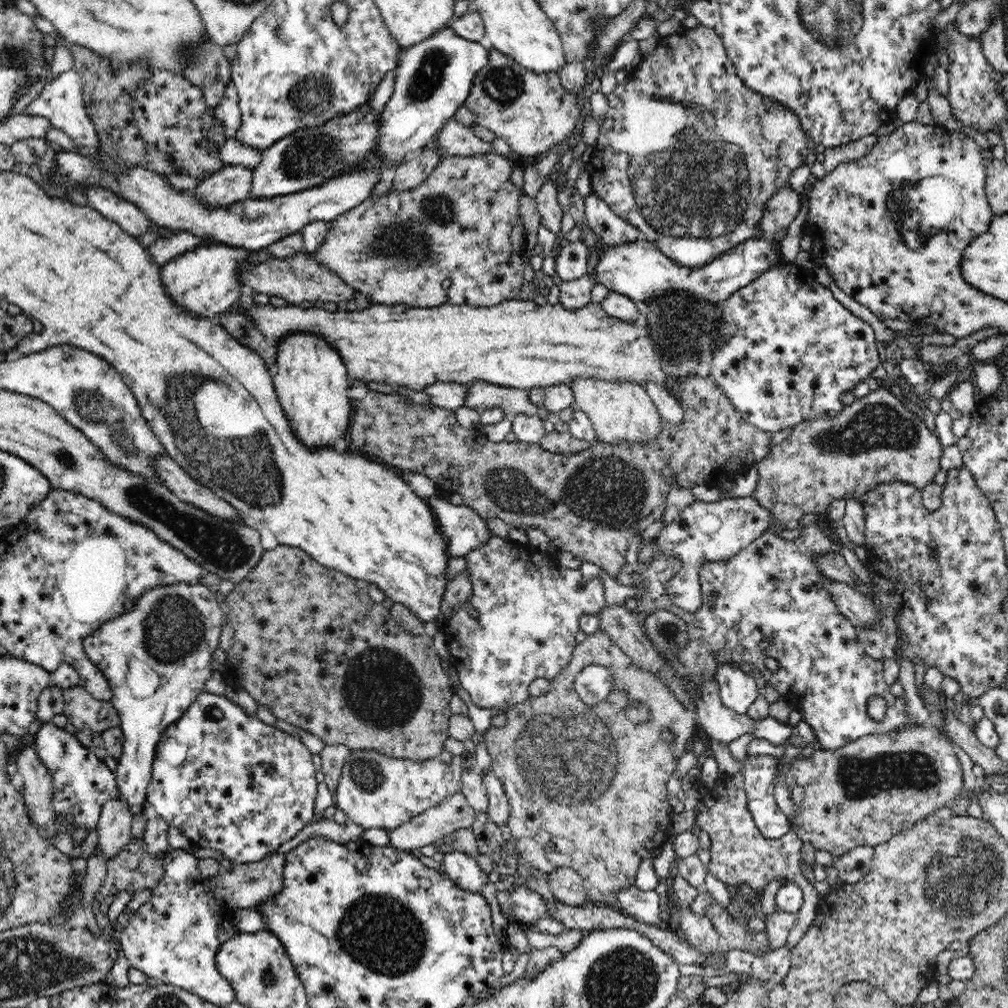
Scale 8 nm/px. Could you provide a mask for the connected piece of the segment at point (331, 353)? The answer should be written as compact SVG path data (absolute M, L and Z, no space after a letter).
M310 335L287 337L277 350L273 385L294 434L308 449L334 448L334 442L347 434L354 401L348 397L346 365L327 342Z

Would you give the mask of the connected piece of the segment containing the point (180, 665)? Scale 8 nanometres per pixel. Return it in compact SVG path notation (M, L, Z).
M166 583L144 592L130 609L115 618L108 619L96 631L83 638L83 649L94 666L98 667L110 684L113 696L111 704L119 713L123 732L123 752L117 760L115 778L119 800L133 816L146 810L147 790L157 754L158 742L166 727L176 722L205 691L206 681L213 675L210 667L212 654L219 647L219 636L224 624L224 613L215 592L195 583Z

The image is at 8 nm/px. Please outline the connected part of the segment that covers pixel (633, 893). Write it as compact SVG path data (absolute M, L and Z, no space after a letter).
M635 886L622 888L618 890L618 909L623 909L626 914L630 917L636 919L642 924L652 924L652 925L664 925L663 921L663 900L659 897L658 893L653 890L642 891L637 889Z

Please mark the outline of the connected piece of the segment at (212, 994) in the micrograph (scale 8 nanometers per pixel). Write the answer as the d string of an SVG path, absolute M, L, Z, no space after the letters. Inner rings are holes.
M181 847L169 848L163 855L164 874L156 888L152 891L150 900L134 911L131 921L121 934L122 951L129 960L130 966L141 970L146 976L159 982L178 986L190 994L200 995L206 1002L216 1003L227 1007L236 1000L236 990L217 969L217 954L220 945L239 932L234 923L233 908L226 908L210 893L211 876L203 876L198 869L199 858L194 857L188 850Z

